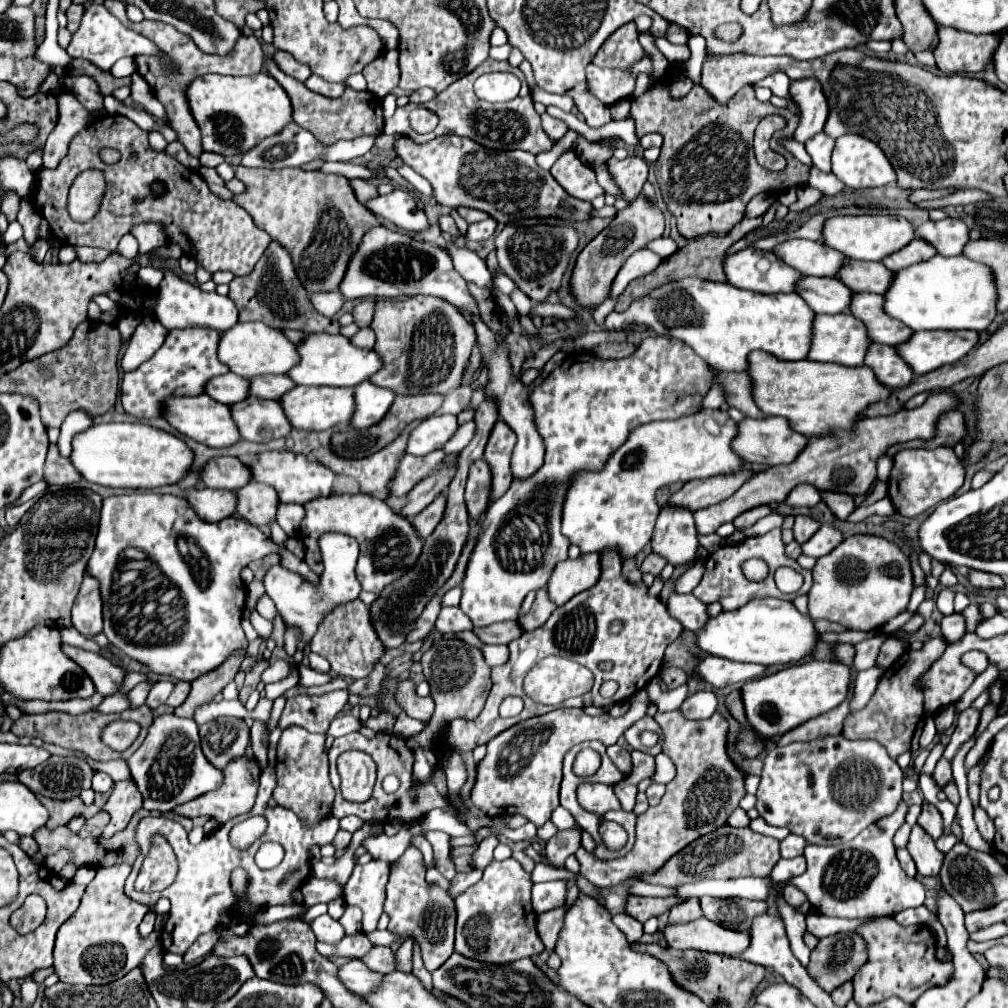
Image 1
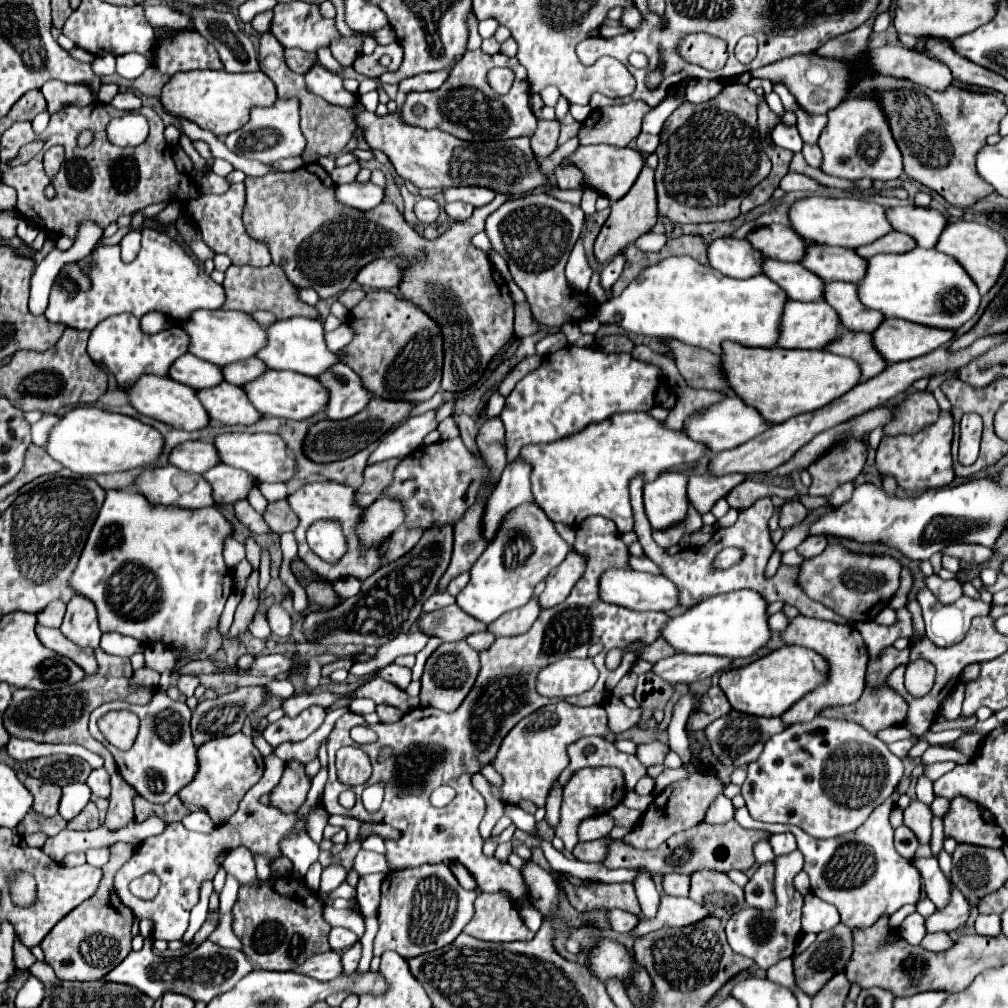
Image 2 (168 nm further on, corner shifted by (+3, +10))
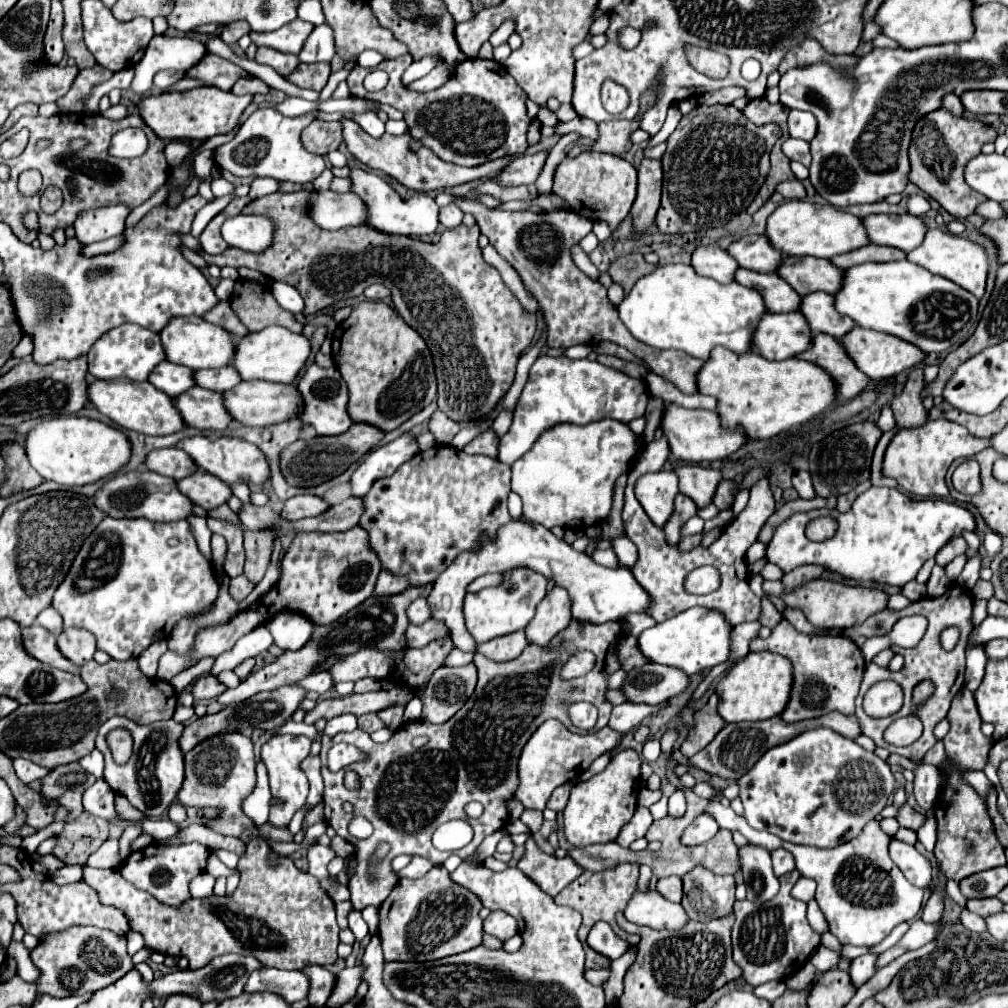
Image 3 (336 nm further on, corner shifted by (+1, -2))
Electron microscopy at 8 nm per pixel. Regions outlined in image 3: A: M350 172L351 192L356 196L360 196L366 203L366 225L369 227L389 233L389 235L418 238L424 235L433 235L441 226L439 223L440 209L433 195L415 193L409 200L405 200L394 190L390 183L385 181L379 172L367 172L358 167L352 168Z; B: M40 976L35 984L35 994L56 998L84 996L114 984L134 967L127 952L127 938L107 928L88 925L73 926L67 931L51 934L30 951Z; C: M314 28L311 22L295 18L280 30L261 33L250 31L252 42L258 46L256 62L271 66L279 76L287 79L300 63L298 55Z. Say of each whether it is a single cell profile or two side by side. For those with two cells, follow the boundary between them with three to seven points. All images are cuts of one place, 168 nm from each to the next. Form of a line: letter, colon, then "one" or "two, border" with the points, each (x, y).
A: one
B: one
C: two, border (258, 47), (273, 47), (284, 53), (292, 53), (297, 56)

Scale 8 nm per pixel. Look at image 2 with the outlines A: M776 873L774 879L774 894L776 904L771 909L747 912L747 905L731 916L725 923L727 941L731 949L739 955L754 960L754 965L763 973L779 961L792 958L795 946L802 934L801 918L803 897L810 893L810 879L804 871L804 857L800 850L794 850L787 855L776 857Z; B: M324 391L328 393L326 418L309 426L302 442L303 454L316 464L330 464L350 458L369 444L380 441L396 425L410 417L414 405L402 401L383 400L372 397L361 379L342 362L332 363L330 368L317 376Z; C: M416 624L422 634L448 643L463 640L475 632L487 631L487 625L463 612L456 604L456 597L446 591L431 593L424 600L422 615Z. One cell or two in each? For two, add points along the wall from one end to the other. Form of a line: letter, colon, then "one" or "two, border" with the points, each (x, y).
A: two, border (803, 871), (793, 879), (794, 887), (803, 895)
B: two, border (372, 397), (354, 415), (344, 419), (326, 418)
C: two, border (455, 604), (452, 603), (422, 613)

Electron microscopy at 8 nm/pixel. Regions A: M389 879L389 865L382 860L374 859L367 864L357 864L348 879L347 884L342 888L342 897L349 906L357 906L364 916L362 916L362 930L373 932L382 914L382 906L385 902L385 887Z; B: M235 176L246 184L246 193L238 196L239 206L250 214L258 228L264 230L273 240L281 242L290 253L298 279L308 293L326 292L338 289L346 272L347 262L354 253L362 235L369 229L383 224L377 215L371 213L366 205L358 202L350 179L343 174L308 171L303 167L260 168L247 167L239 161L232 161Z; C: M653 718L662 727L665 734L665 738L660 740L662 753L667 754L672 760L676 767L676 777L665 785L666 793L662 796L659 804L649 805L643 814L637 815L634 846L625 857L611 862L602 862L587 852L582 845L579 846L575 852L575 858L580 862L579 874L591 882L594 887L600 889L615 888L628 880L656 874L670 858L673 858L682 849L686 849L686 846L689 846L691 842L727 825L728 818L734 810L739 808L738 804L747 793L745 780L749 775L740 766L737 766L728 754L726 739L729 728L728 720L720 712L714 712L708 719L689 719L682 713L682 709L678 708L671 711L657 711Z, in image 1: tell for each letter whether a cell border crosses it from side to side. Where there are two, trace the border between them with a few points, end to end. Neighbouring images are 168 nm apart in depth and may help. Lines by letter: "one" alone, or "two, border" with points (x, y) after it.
A: one
B: one
C: one

